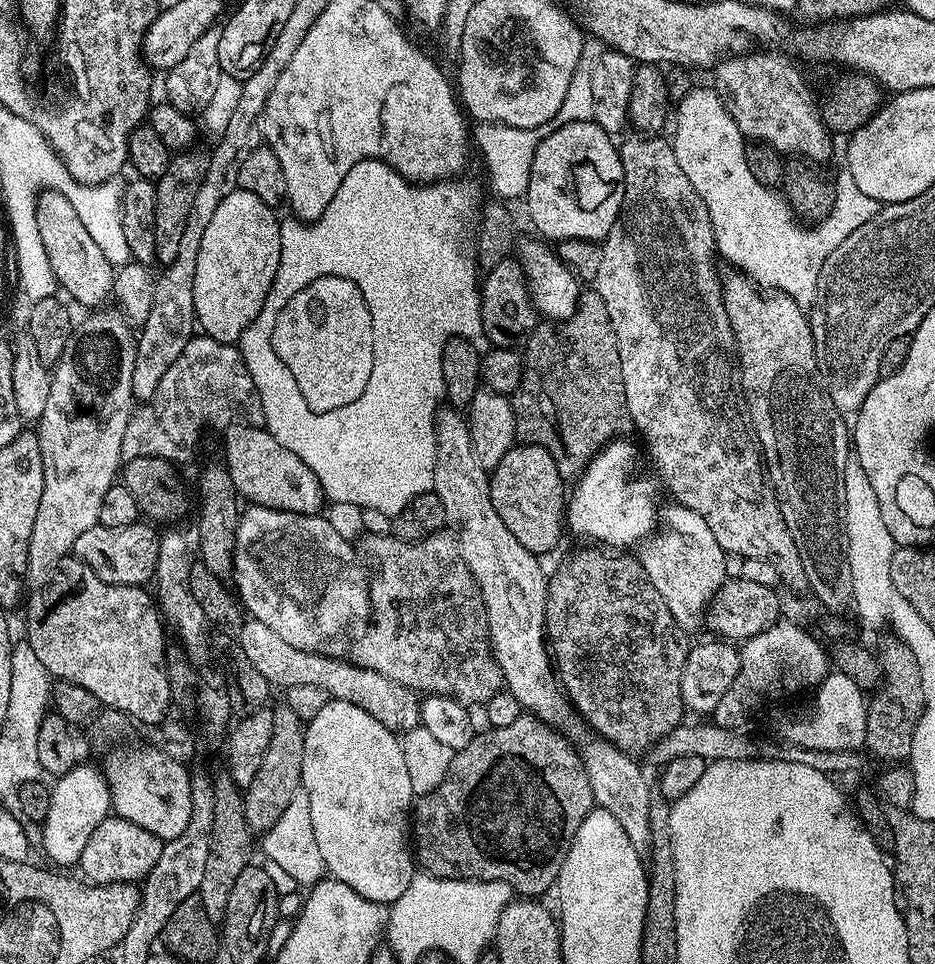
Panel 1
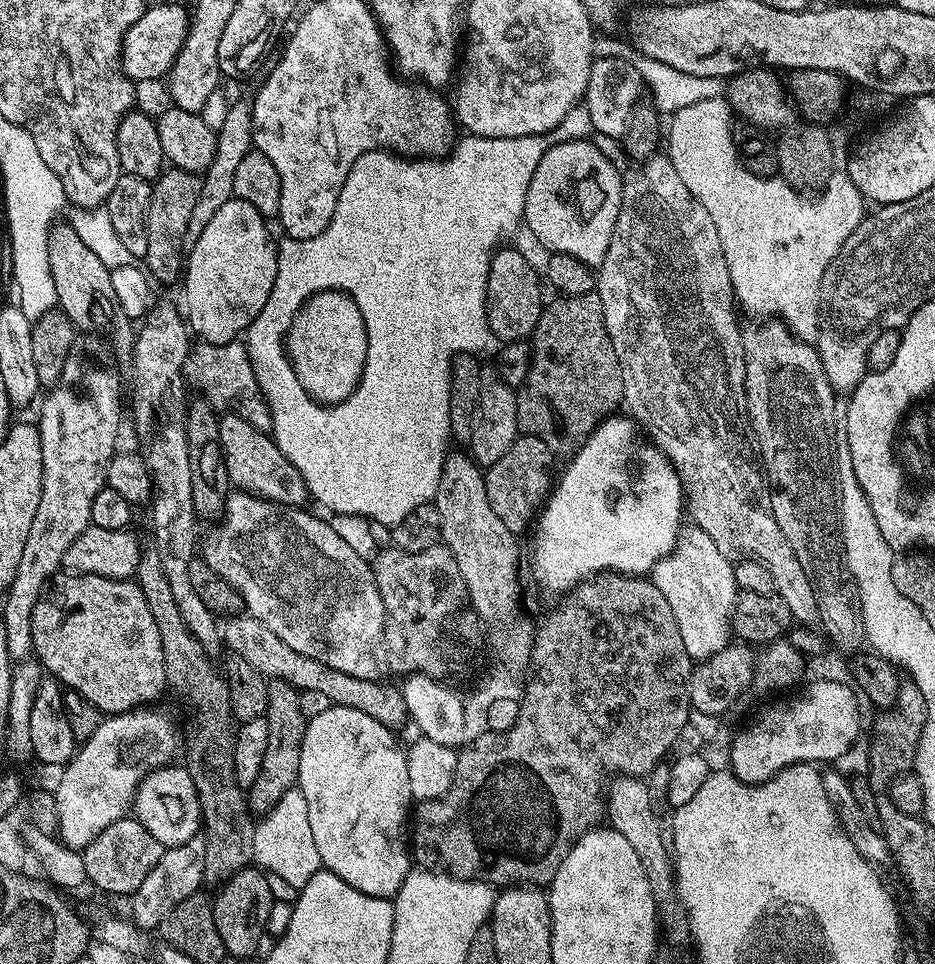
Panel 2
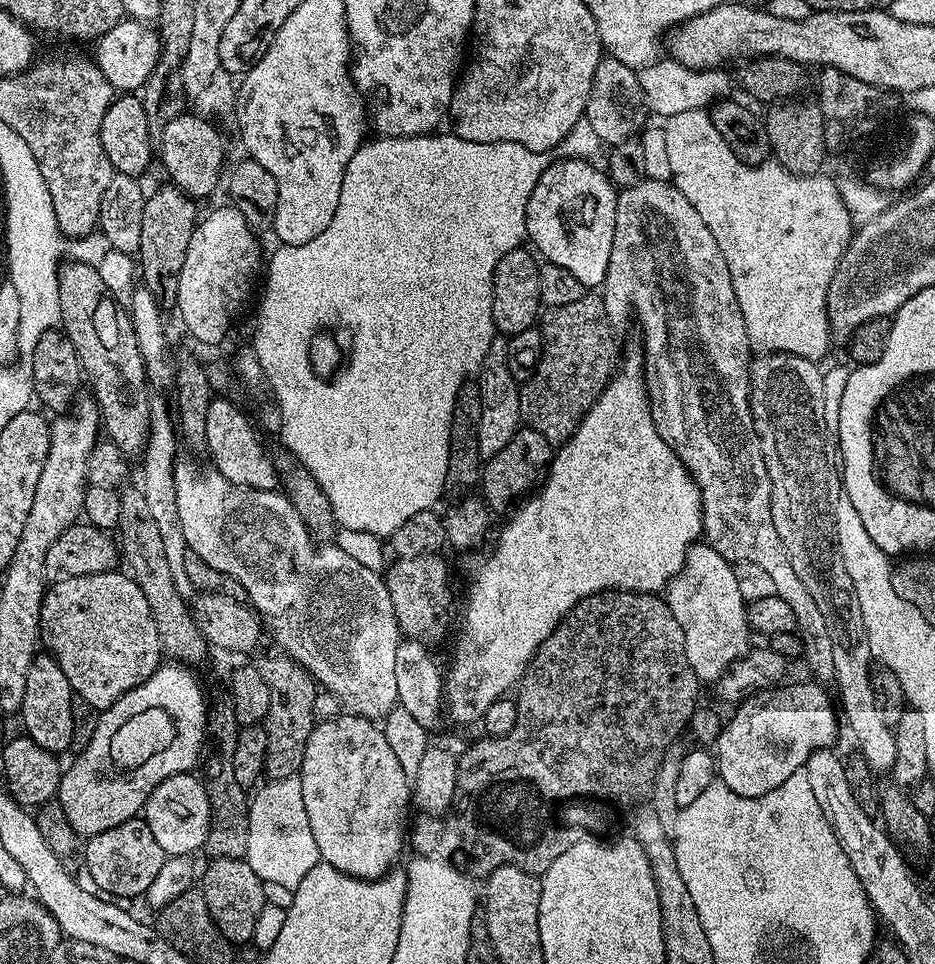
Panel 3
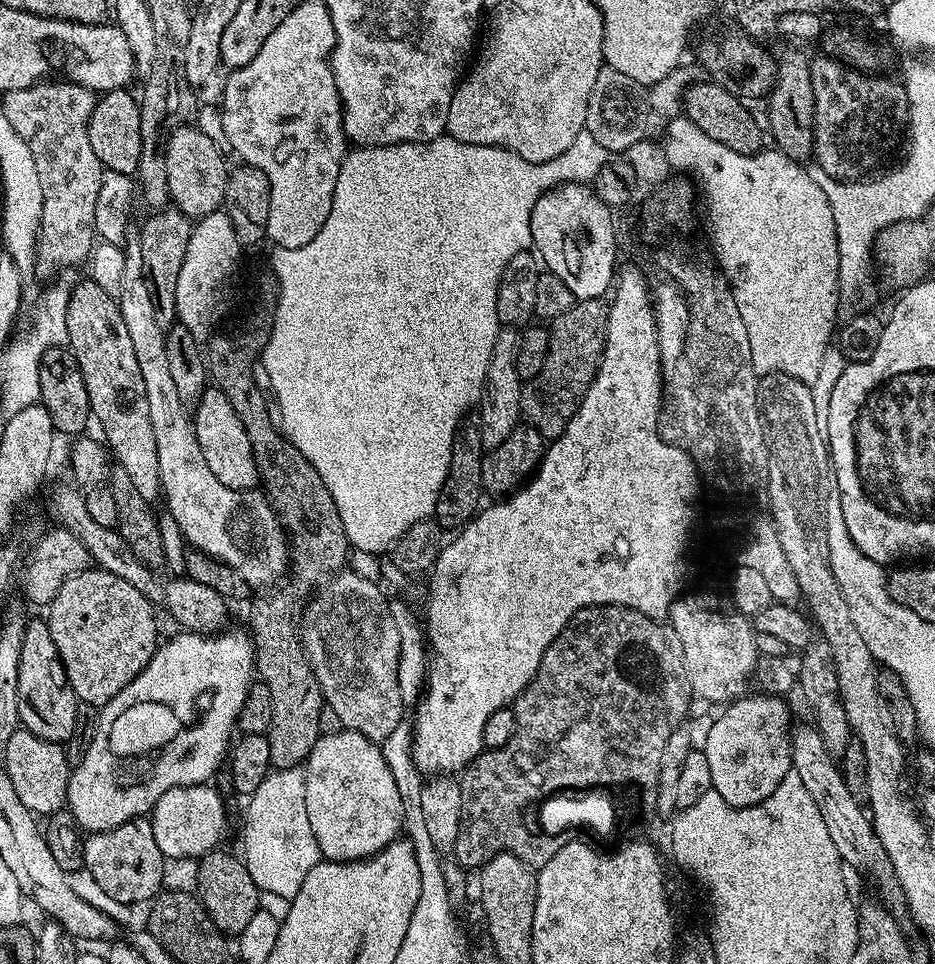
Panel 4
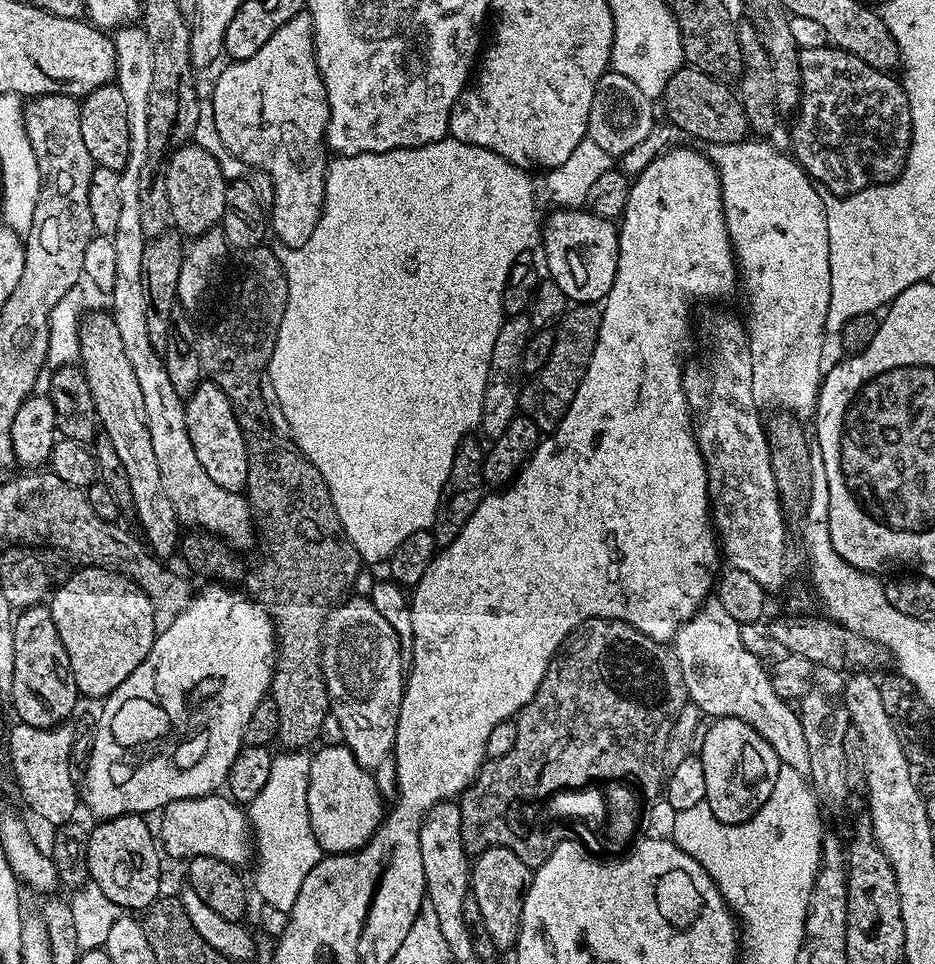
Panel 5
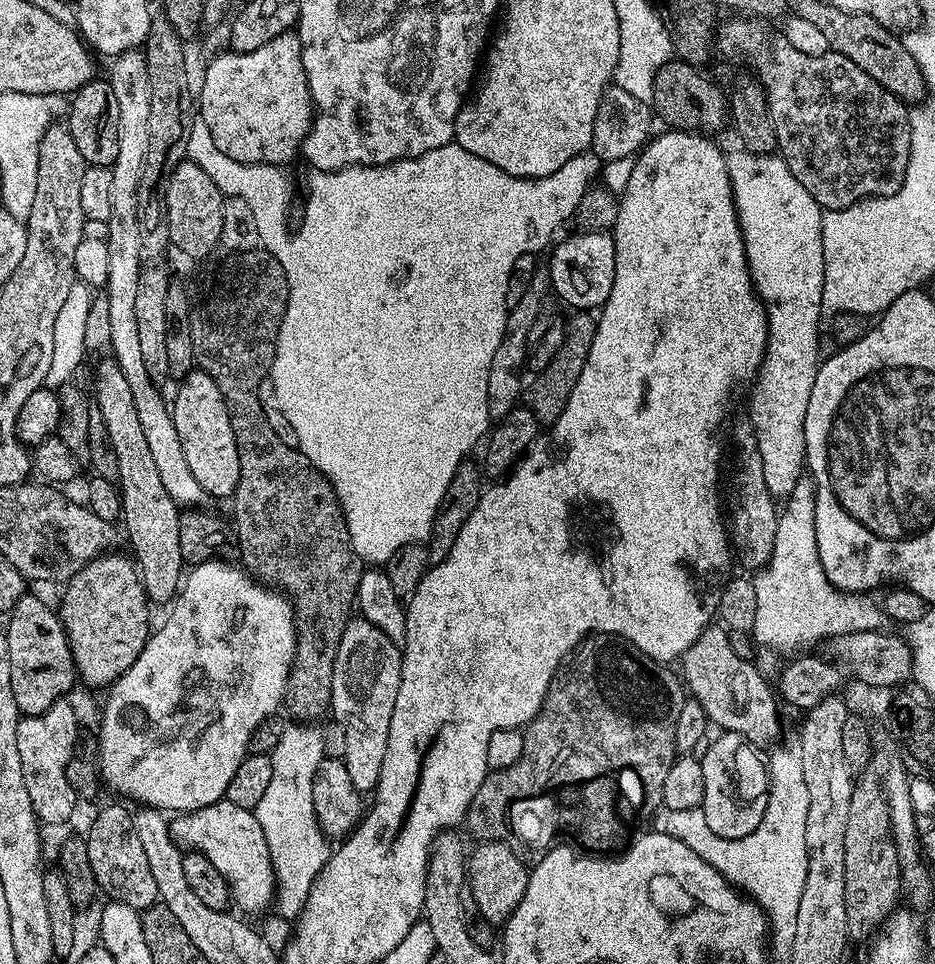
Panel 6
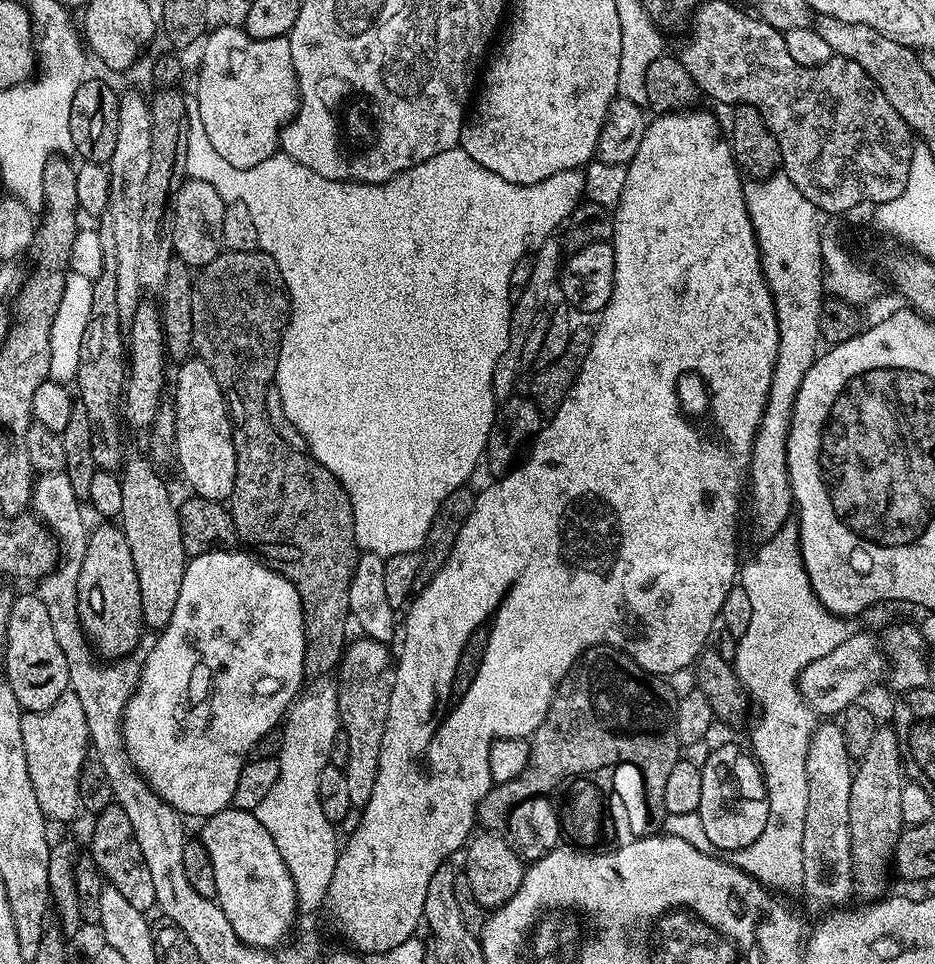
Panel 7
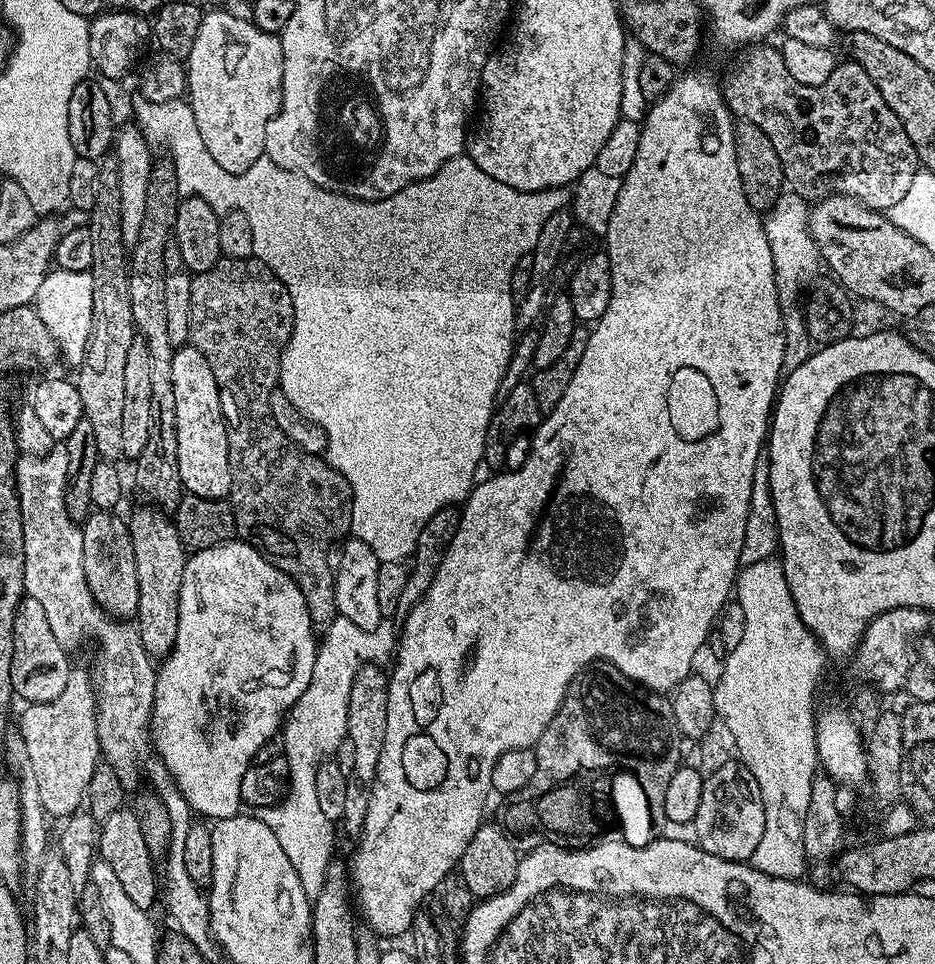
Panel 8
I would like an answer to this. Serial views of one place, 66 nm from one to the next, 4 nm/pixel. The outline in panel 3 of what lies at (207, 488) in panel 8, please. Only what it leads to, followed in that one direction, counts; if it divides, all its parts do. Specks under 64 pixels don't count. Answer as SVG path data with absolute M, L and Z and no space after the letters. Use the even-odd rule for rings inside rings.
M213 398L210 402L210 408L207 411L206 419L206 455L208 454L211 467L222 474L230 482L238 486L250 486L254 490L273 490L277 487L278 477L273 467L268 462L271 459L269 450L262 443L257 429L248 413L232 400L225 398Z

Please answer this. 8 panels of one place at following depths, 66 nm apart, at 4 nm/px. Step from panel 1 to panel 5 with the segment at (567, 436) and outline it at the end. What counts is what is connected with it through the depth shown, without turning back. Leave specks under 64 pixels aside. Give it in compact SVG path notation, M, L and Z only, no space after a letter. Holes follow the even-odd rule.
M575 305L567 309L558 322L558 331L547 365L535 373L521 387L520 407L523 415L528 415L541 433L555 431L573 401L577 387L588 368L594 346L597 344L598 330L601 328L601 309L597 305Z

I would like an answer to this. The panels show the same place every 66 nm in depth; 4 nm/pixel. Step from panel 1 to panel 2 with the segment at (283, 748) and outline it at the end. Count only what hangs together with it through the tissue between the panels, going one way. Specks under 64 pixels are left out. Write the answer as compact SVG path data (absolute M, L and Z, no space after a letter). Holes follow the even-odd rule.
M268 680L268 711L266 719L270 738L266 738L266 754L262 757L262 770L258 770L258 778L254 778L251 788L247 789L248 806L253 813L263 814L271 810L286 794L286 790L297 787L298 758L302 758L302 738L308 720L300 705L301 693L286 681Z

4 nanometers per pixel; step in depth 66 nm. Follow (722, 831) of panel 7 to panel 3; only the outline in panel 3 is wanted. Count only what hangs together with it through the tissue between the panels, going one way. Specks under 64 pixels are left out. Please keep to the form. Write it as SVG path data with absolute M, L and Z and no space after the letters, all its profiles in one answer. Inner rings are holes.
M819 683L790 684L788 692L800 700L800 704L792 704L791 698L780 692L784 690L772 690L741 700L733 711L737 712L723 721L714 755L719 783L724 783L731 795L758 798L770 794L770 790L782 786L790 774L801 771L813 752L833 747L841 724L833 697L828 697Z

